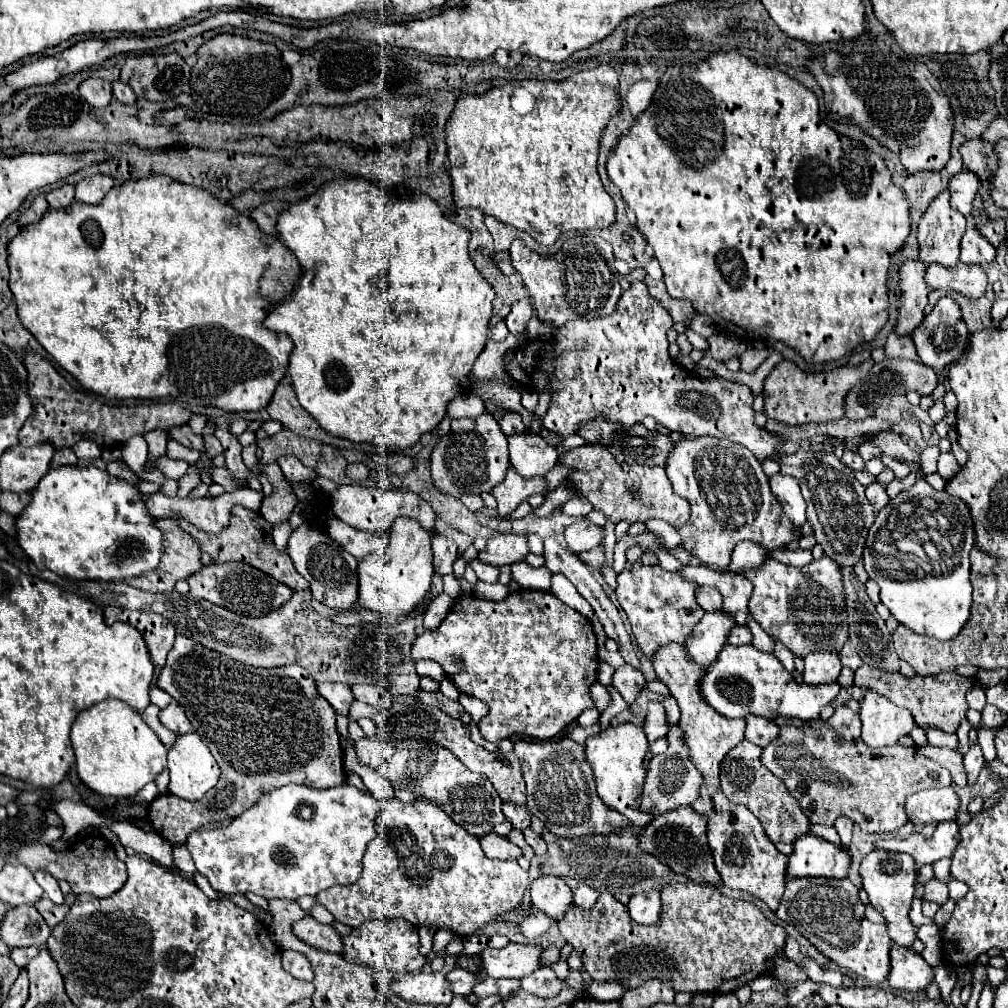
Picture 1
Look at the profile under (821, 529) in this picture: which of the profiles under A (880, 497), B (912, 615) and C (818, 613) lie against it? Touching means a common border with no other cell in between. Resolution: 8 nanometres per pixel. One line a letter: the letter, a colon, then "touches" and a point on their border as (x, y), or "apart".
A: touches (868, 501)
B: touches (866, 536)
C: touches (833, 560)

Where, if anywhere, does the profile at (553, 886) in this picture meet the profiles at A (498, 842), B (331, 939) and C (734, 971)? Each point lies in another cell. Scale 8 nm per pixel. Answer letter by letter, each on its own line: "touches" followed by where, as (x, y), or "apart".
A: apart
B: apart
C: touches (565, 912)

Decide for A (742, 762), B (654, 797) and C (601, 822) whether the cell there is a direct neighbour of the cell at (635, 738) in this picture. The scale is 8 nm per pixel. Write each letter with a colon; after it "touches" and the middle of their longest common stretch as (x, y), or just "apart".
A: apart
B: touches (641, 798)
C: touches (598, 794)

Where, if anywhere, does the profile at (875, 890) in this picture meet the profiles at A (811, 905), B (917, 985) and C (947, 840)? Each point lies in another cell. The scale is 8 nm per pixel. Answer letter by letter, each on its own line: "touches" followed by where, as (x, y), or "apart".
A: touches (888, 933)
B: touches (901, 945)
C: touches (898, 852)

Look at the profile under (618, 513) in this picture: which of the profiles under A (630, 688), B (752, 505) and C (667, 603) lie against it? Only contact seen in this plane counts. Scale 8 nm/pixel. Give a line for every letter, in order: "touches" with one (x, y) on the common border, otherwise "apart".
A: apart
B: touches (679, 496)
C: apart

